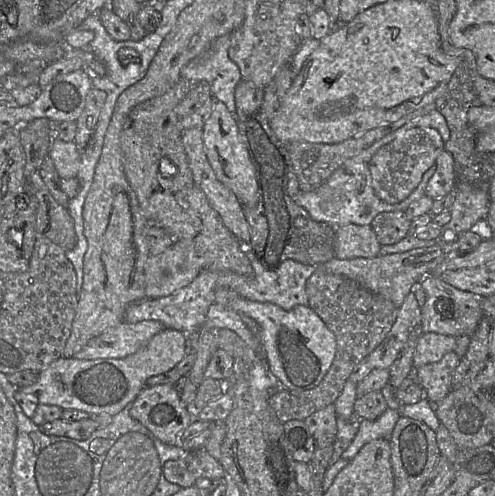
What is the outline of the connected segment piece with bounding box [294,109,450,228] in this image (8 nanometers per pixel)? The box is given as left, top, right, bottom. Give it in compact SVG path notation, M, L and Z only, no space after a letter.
M436 109L427 114L415 118L401 128L391 132L374 142L368 148L362 150L356 156L347 159L331 176L317 189L310 192L299 191L294 197L294 202L303 207L310 217L317 222L325 222L332 226L340 227L347 224L370 225L372 220L382 212L392 212L397 210L406 211L407 207L415 200L425 195L426 185L434 175L436 164L430 167L423 175L421 182L414 191L404 200L396 204L390 204L381 200L374 192L369 163L373 155L384 145L392 142L406 131L417 127L435 128L441 135L444 142L450 138L450 130L444 116Z

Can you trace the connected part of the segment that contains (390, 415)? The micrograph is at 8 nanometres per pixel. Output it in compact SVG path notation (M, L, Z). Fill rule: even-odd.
M388 408L376 420L360 419L359 429L341 458L350 462L365 444L376 439L389 440L399 417L397 410Z

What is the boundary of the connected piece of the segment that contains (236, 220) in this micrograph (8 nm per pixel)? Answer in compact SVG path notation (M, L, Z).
M203 128L184 130L182 134L182 143L195 184L206 195L211 207L219 214L225 227L240 241L240 243L250 243L250 228L242 204L236 195L217 179L205 154Z

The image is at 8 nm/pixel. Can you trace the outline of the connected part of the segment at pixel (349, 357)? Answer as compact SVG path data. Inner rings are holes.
M323 266L316 267L306 282L305 292L308 306L335 335L336 353L328 372L314 388L305 391L278 388L272 393L269 405L282 424L291 420L305 420L334 403L354 367L373 352L390 332L399 310L391 300L371 292L355 280L327 271Z

